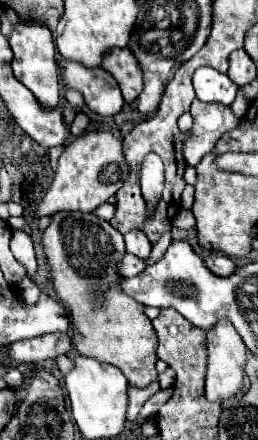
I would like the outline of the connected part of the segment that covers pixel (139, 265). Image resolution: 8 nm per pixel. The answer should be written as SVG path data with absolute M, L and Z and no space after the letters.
M126 253L126 255L122 257L120 267L118 267L118 271L120 271L118 275L124 275L124 277L128 279L128 277L134 277L134 275L142 273L144 269L146 269L146 261L142 261L142 259L138 259L138 257Z

